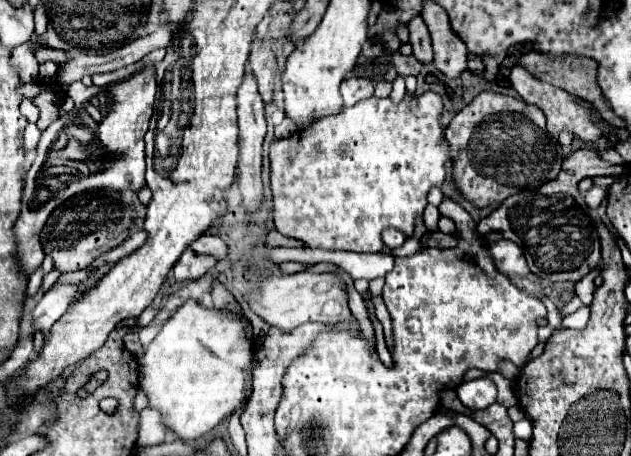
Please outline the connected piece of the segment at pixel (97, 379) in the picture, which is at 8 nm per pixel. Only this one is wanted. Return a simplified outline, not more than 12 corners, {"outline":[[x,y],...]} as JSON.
{"outline":[[107,371],[91,375],[77,397],[87,397],[107,379]]}

